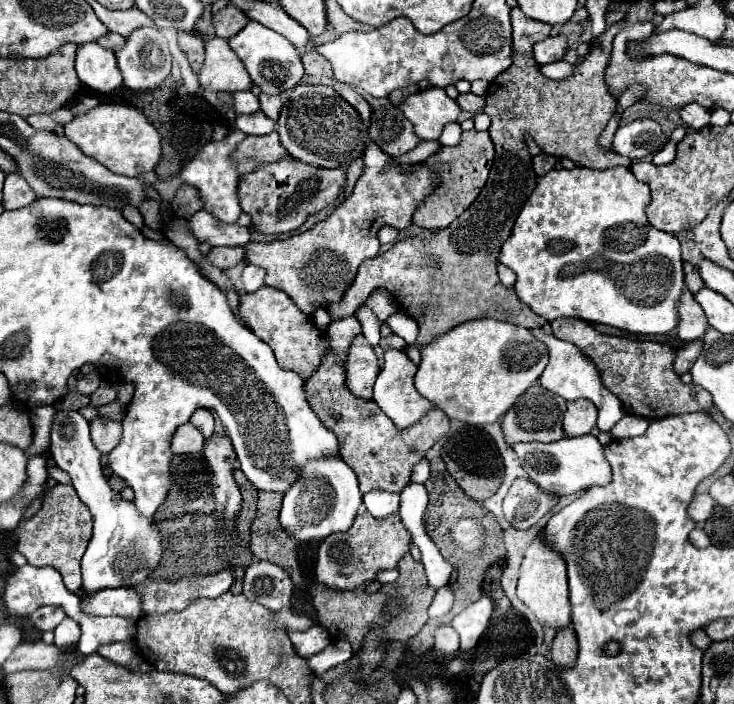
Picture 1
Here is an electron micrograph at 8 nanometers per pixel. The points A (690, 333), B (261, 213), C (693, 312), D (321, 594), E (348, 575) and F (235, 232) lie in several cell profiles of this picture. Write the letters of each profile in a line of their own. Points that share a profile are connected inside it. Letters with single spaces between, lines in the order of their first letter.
A C
B
D
E
F

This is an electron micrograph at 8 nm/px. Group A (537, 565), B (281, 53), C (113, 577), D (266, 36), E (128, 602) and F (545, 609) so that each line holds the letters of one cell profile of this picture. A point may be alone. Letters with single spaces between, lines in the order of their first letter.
A F
B D
C
E

